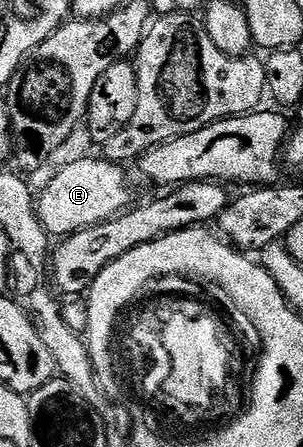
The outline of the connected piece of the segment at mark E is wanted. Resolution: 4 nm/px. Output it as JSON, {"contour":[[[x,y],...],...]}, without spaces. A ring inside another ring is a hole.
{"contour":[[[97,155],[62,166],[51,179],[51,183],[40,190],[35,201],[37,218],[43,223],[50,238],[64,239],[71,233],[78,233],[80,229],[110,221],[112,217],[117,217],[130,208],[134,200],[133,193],[129,190],[125,173],[121,169],[124,168],[120,164],[104,160]]]}

